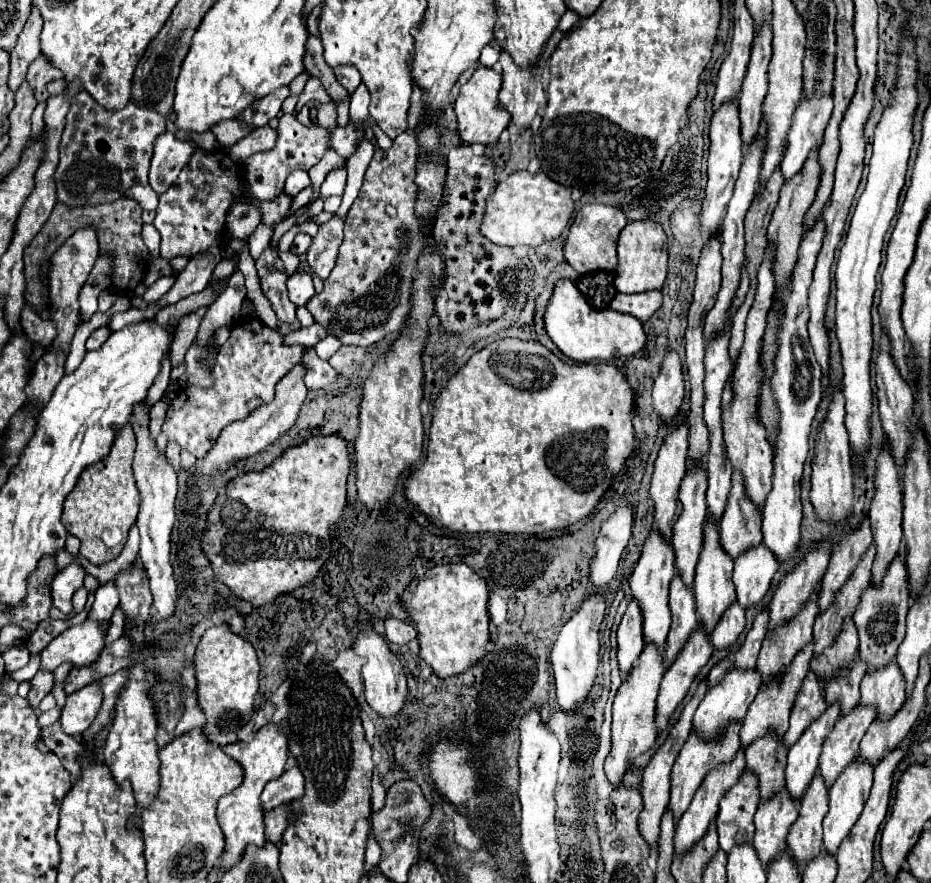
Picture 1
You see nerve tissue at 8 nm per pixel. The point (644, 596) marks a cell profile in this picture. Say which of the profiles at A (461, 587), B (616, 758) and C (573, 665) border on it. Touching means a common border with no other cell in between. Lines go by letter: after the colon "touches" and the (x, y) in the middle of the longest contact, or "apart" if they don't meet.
A: apart
B: touches (654, 645)
C: apart

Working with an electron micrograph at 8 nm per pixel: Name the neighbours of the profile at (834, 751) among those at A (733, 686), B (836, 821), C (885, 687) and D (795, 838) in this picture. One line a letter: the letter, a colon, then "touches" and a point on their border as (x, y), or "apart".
A: apart
B: touches (839, 772)
C: touches (870, 704)
D: touches (823, 779)

